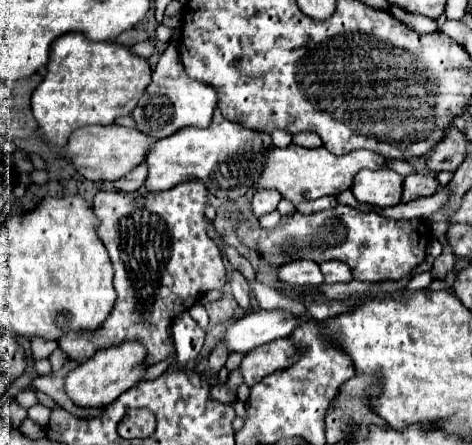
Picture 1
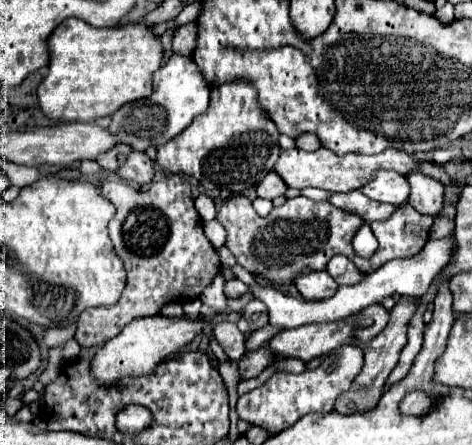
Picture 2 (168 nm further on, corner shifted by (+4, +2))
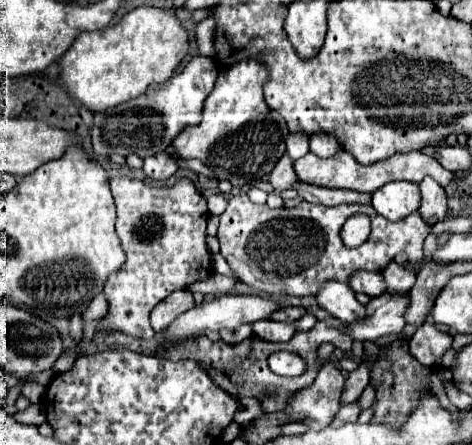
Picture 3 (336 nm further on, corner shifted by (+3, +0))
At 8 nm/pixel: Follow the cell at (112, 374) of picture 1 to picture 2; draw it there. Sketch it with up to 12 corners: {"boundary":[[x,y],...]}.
{"boundary":[[134,319],[90,359],[102,385],[150,375],[202,319]]}

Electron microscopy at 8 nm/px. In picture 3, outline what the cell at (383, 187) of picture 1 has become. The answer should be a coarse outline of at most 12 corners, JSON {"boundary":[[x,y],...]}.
{"boundary":[[393,181],[373,193],[373,207],[401,221],[421,205],[419,185]]}

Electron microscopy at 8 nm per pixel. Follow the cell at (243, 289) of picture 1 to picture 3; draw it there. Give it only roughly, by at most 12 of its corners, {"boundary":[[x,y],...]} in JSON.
{"boundary":[[285,307],[271,315],[273,321],[293,323],[307,311],[303,307]]}

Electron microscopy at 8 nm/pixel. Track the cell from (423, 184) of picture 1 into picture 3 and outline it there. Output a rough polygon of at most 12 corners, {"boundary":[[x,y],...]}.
{"boundary":[[431,177],[419,187],[419,215],[429,225],[447,217],[445,189]]}

